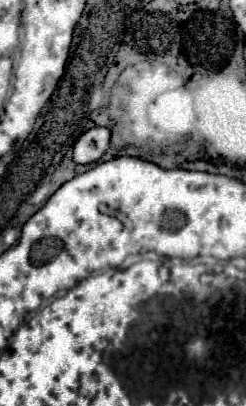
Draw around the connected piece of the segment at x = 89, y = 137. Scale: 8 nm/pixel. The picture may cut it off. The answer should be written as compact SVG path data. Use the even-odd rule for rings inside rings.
M94 127L86 131L74 145L74 161L80 165L96 163L110 145L110 131L106 127Z

